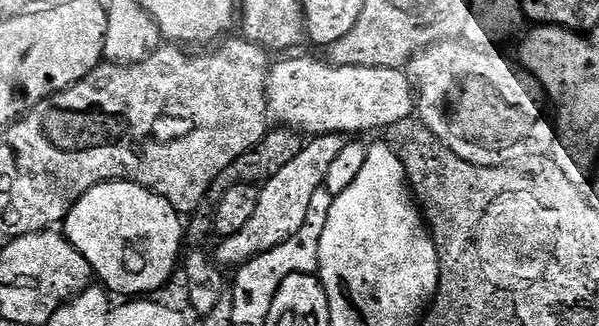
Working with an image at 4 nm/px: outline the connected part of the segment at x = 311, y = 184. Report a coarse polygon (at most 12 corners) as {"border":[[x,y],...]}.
{"border":[[346,135],[310,137],[220,239],[240,268],[299,233]]}

